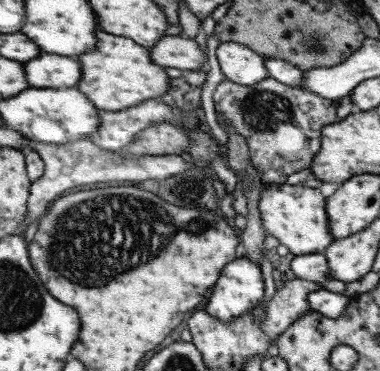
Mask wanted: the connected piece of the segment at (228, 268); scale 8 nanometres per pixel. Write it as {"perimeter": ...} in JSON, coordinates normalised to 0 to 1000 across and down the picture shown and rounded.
{"perimeter":[[[639,690],[605,704],[589,720],[574,760],[563,768],[561,790],[534,827],[542,841],[568,852],[574,865],[611,871],[626,860],[626,852],[663,836],[695,803],[700,774],[684,714]]]}

